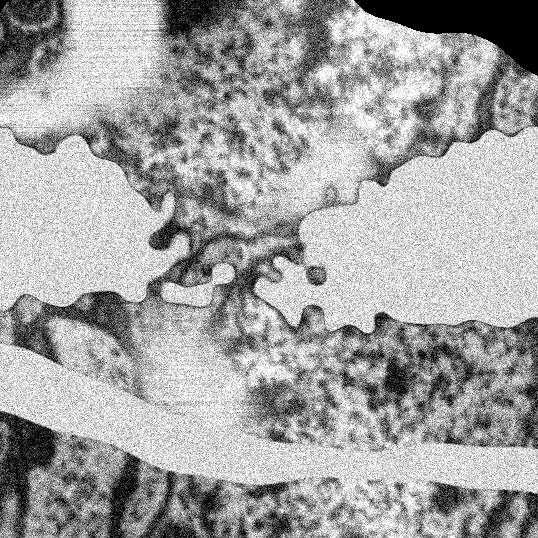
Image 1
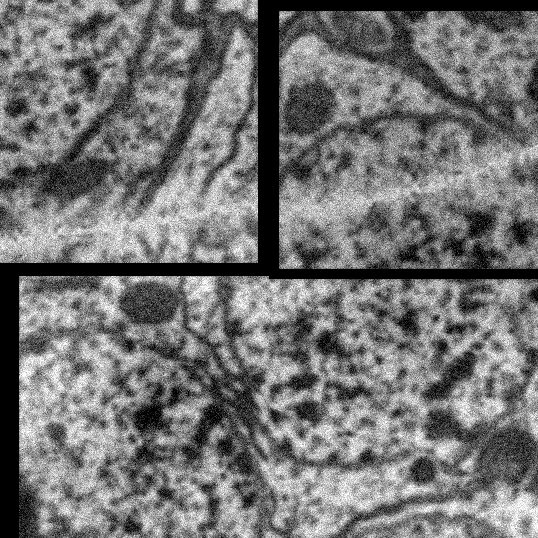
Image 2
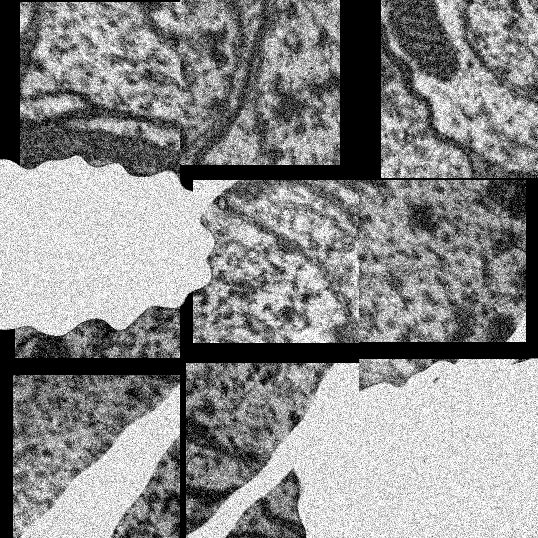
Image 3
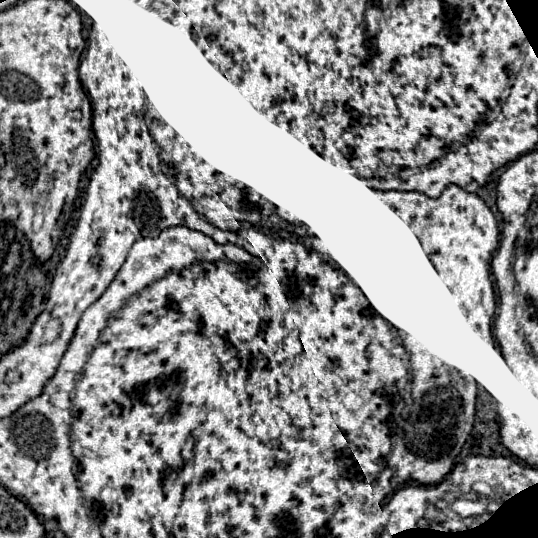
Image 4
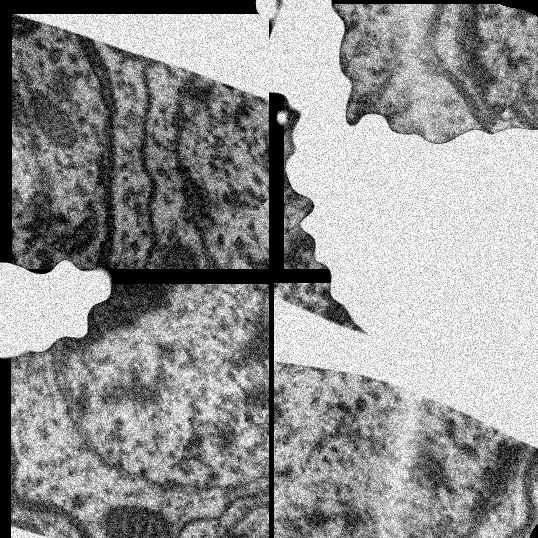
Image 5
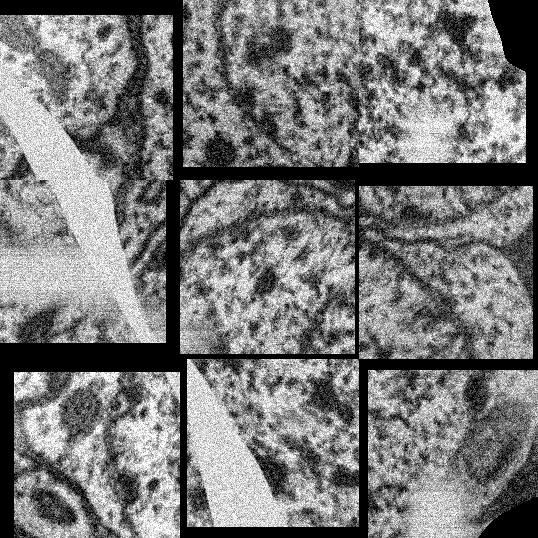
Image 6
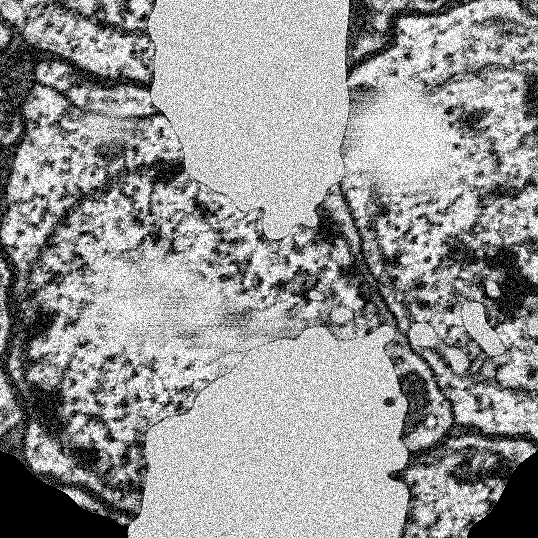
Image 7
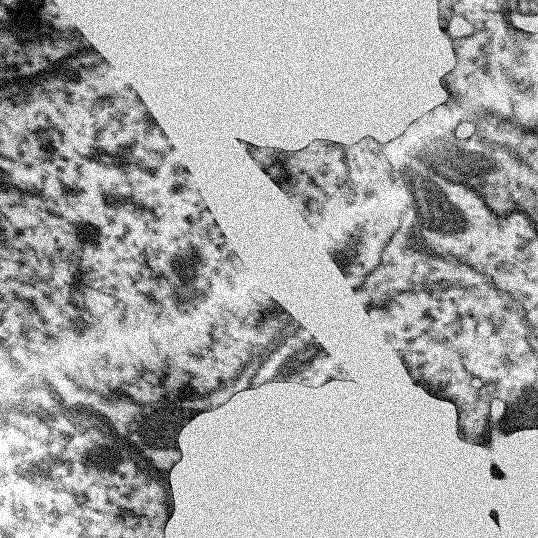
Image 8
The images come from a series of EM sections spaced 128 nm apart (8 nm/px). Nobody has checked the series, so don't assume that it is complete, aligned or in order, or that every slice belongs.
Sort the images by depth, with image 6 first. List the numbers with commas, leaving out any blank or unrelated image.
6, 1, 4, 2, 5, 7, 8, 3

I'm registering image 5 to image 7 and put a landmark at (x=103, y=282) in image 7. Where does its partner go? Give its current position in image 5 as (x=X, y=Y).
(x=325, y=495)

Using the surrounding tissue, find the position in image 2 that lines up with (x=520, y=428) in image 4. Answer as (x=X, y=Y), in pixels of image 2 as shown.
(x=510, y=510)

